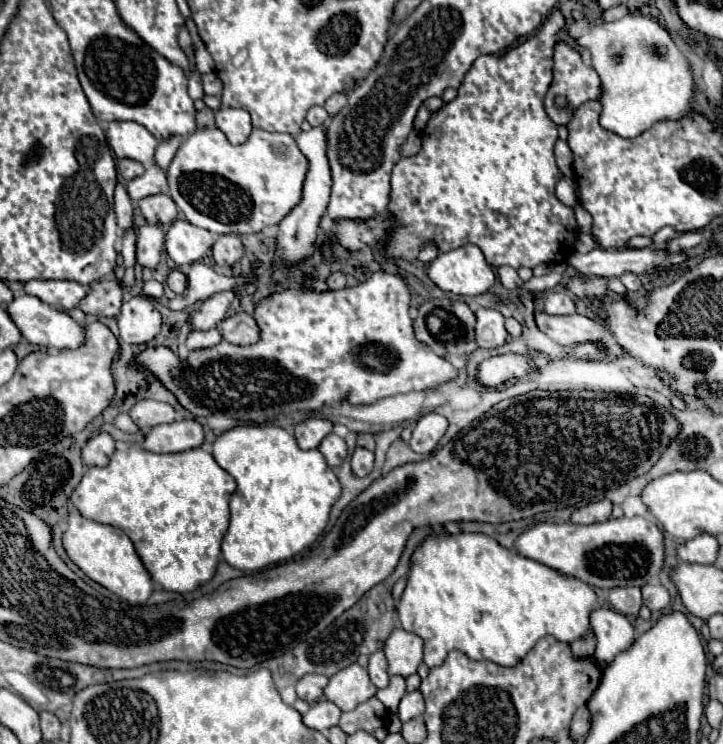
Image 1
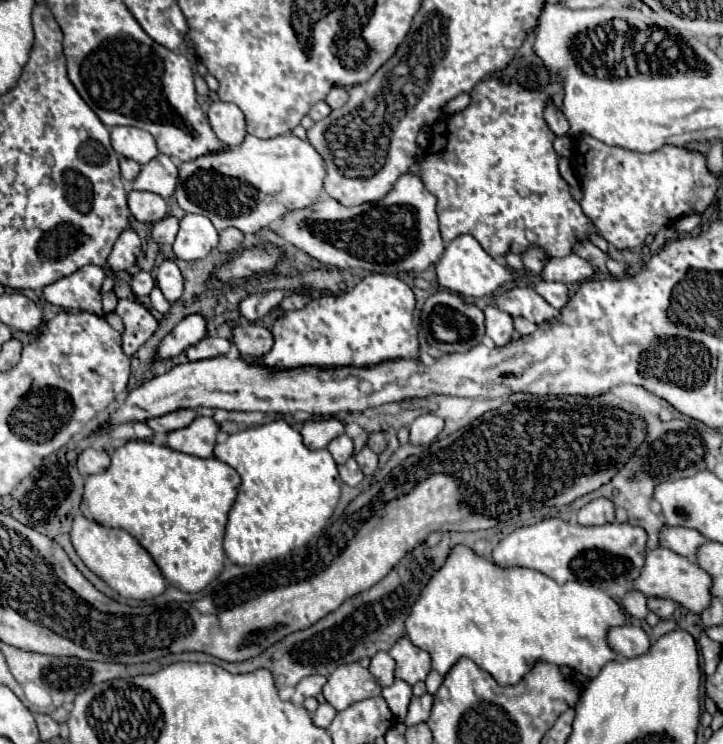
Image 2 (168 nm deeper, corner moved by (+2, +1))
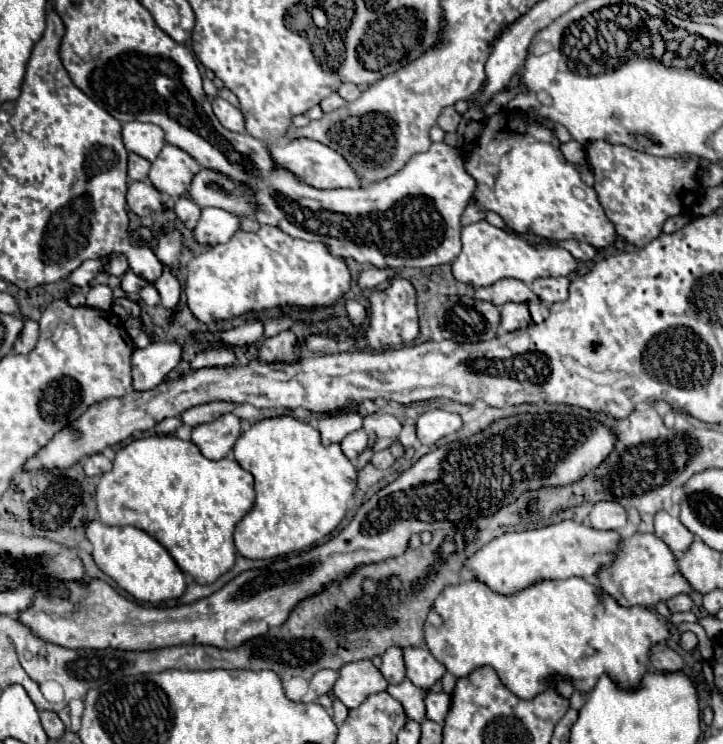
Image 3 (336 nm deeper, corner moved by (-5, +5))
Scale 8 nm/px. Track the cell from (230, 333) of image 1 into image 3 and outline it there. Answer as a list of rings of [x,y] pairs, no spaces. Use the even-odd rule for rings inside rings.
[[[286,330],[272,338],[262,338],[258,346],[258,358],[264,362],[292,362],[300,356],[296,354],[296,336]]]

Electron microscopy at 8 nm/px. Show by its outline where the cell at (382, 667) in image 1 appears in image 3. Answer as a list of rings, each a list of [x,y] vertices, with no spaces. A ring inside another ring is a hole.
[[[394,646],[384,652],[380,672],[390,684],[400,684],[400,680],[404,680],[406,670],[404,670],[404,660],[402,660],[402,648]]]

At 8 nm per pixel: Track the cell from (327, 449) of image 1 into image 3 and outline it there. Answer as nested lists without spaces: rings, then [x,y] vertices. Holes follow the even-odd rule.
[[[356,430],[356,432],[348,434],[348,436],[340,442],[340,446],[342,446],[342,452],[346,454],[346,458],[348,458],[350,462],[354,462],[356,456],[358,456],[364,448],[368,448],[368,436],[366,436],[364,430]]]

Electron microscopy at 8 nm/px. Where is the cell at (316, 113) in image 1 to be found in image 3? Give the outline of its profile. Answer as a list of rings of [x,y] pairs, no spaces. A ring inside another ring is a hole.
[[[334,92],[332,96],[328,96],[328,98],[324,98],[322,102],[320,102],[320,108],[322,108],[322,112],[332,112],[332,110],[336,110],[336,108],[340,108],[340,106],[344,106],[346,102]]]

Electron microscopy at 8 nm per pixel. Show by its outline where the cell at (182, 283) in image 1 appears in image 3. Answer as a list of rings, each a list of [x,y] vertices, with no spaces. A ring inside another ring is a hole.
[[[162,272],[162,276],[154,282],[156,290],[160,292],[160,298],[162,298],[162,306],[164,308],[174,308],[180,300],[180,282],[178,278],[172,274],[172,272]]]

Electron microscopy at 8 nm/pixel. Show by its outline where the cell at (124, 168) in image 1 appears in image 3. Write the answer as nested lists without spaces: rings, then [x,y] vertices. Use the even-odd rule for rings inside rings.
[[[130,154],[128,156],[128,178],[130,180],[146,180],[150,170],[150,162],[144,160],[138,154]]]

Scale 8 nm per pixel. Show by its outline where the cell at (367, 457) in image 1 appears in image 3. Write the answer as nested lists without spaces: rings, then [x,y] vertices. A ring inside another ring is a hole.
[[[380,450],[380,452],[374,452],[370,464],[380,468],[380,470],[386,470],[386,468],[390,468],[394,464],[394,456],[388,450]]]

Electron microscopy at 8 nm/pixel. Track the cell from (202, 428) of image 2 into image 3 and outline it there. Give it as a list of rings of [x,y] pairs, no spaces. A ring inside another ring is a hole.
[[[224,414],[214,422],[196,426],[190,440],[198,446],[202,456],[206,456],[208,460],[220,460],[232,450],[238,436],[240,420],[234,414]]]

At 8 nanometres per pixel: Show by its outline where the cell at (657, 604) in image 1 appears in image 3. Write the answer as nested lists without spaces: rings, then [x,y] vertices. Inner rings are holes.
[[[678,594],[666,602],[670,612],[688,612],[692,608],[692,598],[686,594]]]

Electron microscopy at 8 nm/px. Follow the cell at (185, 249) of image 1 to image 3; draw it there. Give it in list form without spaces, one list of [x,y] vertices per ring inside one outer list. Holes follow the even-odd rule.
[[[204,208],[194,228],[194,240],[200,246],[228,242],[240,228],[240,218],[224,212],[222,208]]]

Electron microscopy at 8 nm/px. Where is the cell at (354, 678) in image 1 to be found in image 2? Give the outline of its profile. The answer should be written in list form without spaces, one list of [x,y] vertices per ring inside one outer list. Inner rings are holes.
[[[359,662],[343,664],[329,676],[327,684],[323,686],[323,696],[335,710],[345,710],[353,702],[379,694],[381,686],[371,676],[371,672],[363,668]]]

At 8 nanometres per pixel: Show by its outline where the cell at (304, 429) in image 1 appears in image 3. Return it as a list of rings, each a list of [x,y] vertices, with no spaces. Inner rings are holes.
[[[340,412],[340,414],[322,416],[318,420],[318,430],[324,446],[342,442],[342,438],[346,438],[350,432],[358,428],[362,428],[362,416],[358,412]]]

